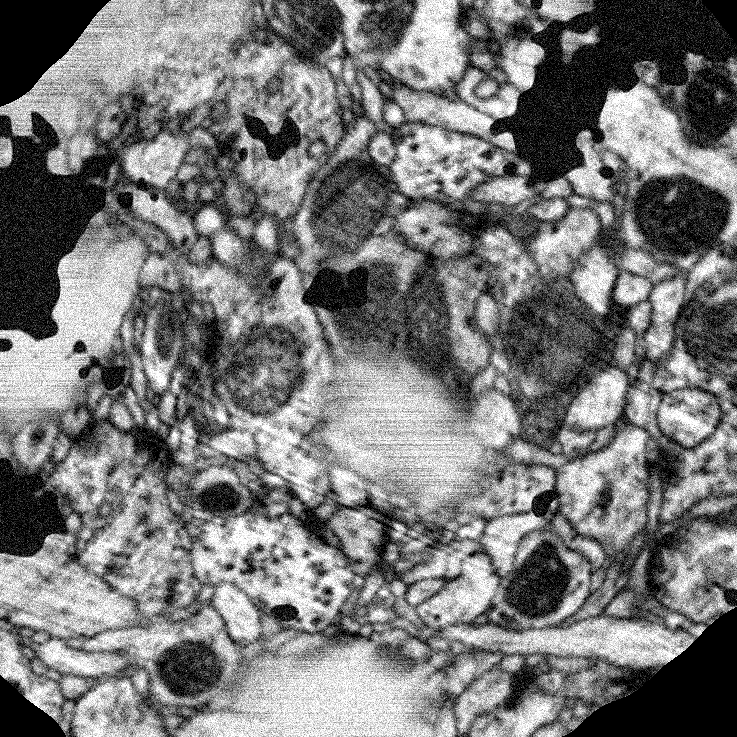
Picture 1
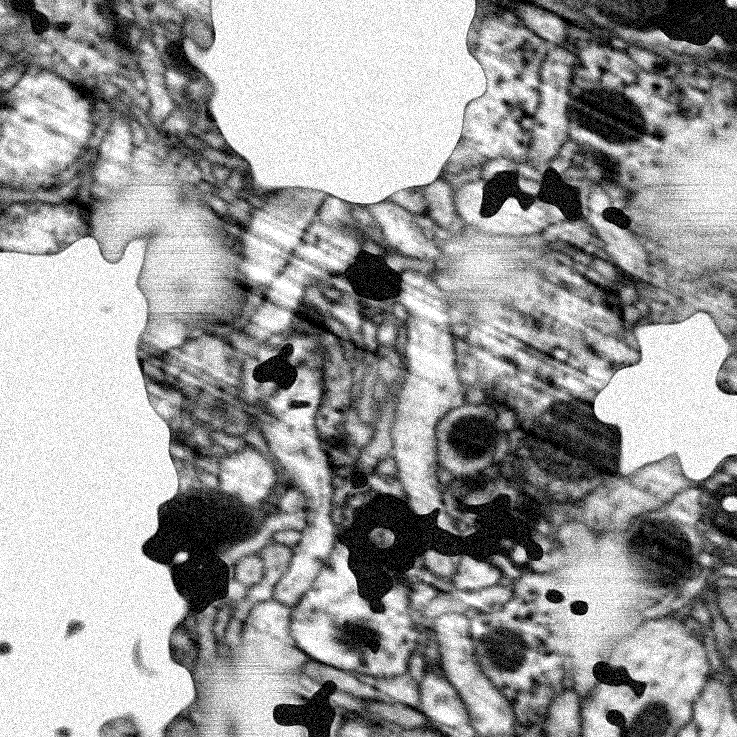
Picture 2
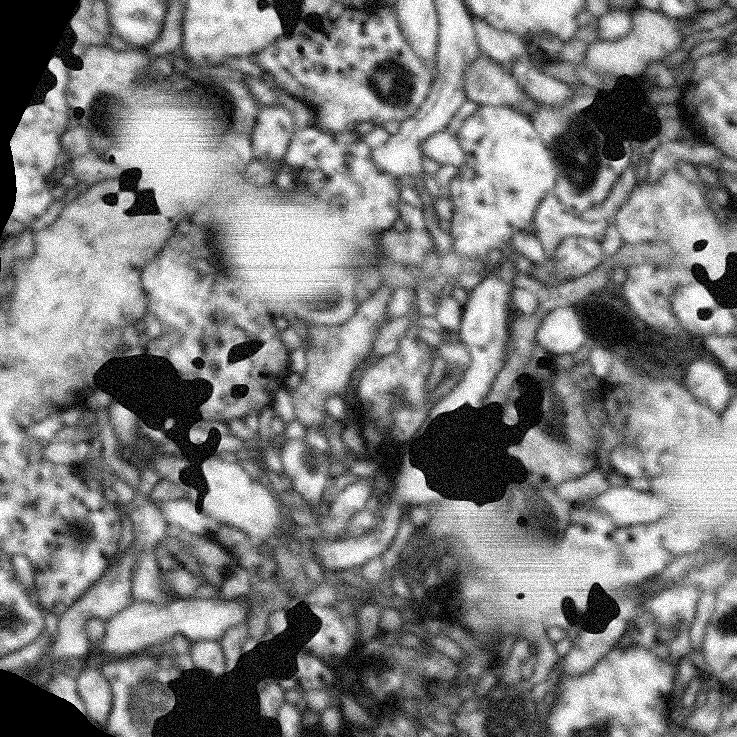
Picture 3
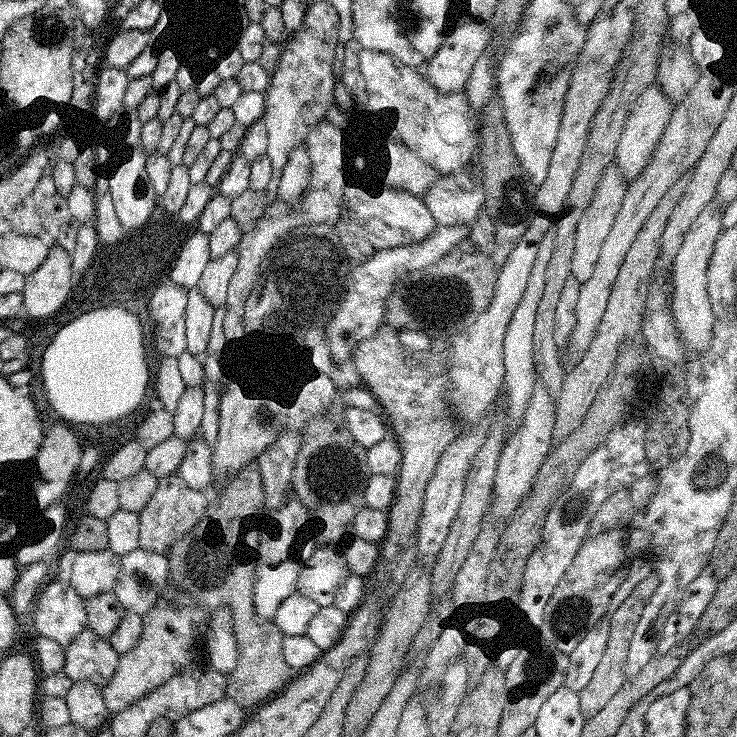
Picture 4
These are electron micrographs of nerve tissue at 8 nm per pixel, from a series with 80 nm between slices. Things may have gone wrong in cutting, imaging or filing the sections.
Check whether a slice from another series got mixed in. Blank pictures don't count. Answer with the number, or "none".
4

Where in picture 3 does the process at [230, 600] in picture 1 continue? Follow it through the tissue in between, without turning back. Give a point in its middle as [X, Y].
[272, 137]

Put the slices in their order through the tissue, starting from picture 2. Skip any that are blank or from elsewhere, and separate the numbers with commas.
2, 3, 1

